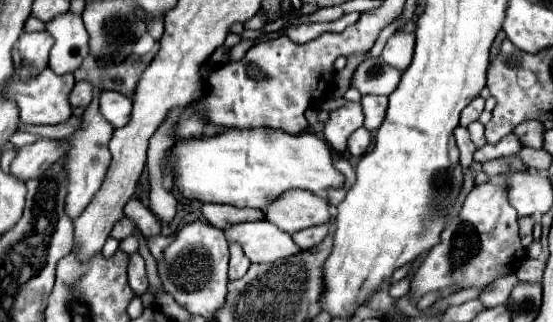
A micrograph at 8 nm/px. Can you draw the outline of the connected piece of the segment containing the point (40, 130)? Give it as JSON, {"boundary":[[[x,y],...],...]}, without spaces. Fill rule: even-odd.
{"boundary":[[[71,117],[59,125],[21,125],[21,131],[35,133],[41,139],[65,139],[79,127],[79,123],[81,119]]]}

